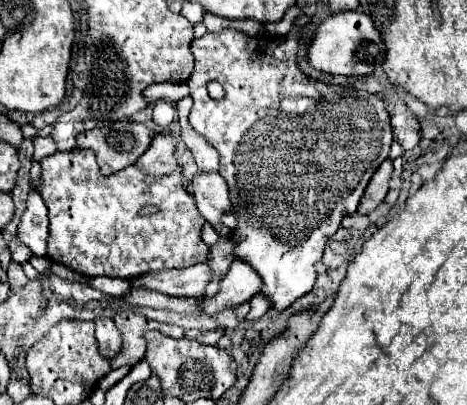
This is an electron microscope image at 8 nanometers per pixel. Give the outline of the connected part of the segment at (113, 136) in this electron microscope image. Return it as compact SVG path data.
M114 121L104 127L80 133L76 145L96 153L100 173L112 175L132 165L150 145L152 133L146 125L134 121Z

